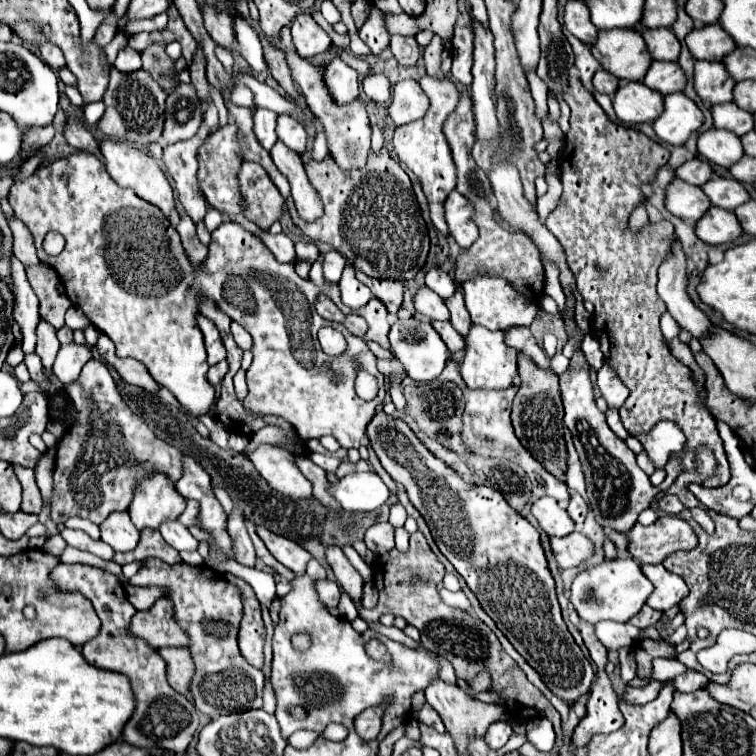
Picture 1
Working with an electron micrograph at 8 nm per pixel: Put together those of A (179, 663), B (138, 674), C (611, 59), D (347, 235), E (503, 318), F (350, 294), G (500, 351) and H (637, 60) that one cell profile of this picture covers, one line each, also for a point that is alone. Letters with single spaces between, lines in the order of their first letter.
A
B
C H
D
E
F
G

